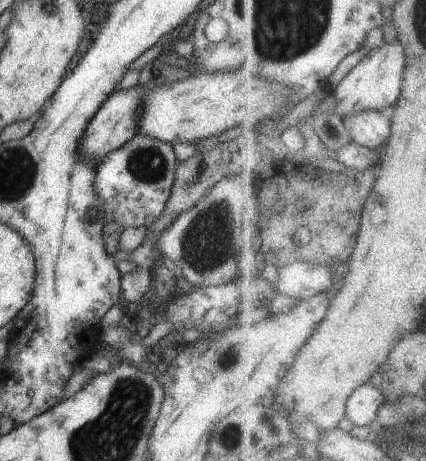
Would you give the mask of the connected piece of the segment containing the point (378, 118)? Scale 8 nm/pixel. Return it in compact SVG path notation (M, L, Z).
M358 111L344 120L355 141L362 146L380 151L387 148L393 137L393 122L382 111Z

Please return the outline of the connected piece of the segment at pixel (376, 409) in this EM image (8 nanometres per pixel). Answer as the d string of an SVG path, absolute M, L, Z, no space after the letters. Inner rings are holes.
M366 383L349 398L348 418L354 425L372 428L385 404L386 396L382 389Z

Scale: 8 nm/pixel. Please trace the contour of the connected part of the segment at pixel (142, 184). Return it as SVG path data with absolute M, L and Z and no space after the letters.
M140 131L115 151L109 152L96 168L94 188L105 206L105 220L116 221L124 229L146 226L159 219L175 181L177 156L172 144Z

